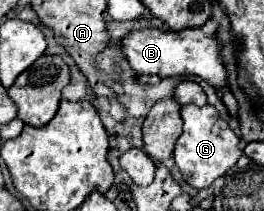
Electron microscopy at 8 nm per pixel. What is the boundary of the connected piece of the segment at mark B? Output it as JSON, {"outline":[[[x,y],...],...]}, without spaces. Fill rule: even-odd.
{"outline":[[[145,28],[133,30],[121,38],[121,52],[137,74],[147,76],[201,76],[211,86],[225,86],[225,66],[219,56],[219,42],[215,38],[207,38],[201,28],[185,28],[179,32]]]}

